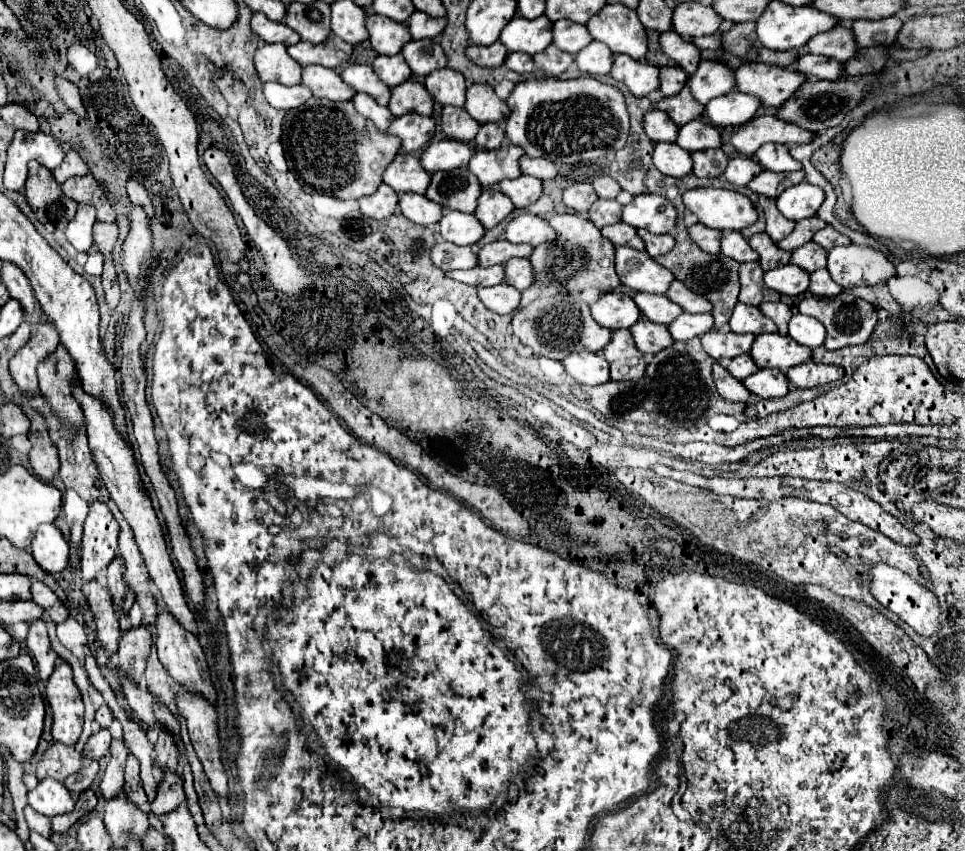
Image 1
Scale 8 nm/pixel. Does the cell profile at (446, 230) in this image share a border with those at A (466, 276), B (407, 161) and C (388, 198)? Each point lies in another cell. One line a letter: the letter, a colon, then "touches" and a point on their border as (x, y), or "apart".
A: apart
B: apart
C: apart

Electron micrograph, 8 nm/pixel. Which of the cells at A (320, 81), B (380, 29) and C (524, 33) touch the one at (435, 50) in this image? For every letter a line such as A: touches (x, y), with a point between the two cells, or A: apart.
A: apart
B: touches (404, 45)
C: apart

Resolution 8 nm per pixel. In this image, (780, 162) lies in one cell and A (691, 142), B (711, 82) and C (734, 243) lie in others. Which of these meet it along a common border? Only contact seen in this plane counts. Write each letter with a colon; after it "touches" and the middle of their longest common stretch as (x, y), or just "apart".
A: apart
B: apart
C: apart

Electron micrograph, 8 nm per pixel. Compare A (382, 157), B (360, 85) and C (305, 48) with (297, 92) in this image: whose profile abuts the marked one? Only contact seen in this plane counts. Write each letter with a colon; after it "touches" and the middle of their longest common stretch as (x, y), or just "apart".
A: touches (299, 105)
B: apart
C: apart

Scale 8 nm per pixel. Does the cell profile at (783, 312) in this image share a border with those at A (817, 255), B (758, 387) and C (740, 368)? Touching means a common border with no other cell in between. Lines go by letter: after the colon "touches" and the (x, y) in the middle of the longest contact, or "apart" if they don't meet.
A: apart
B: apart
C: apart

